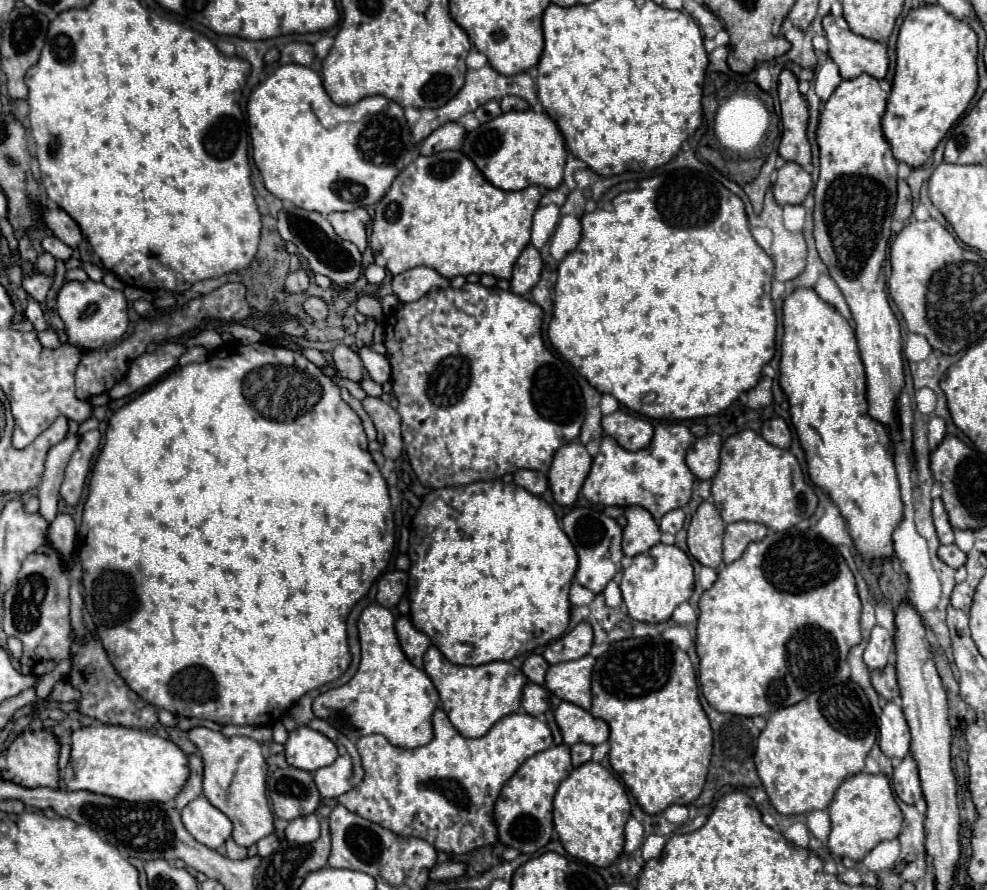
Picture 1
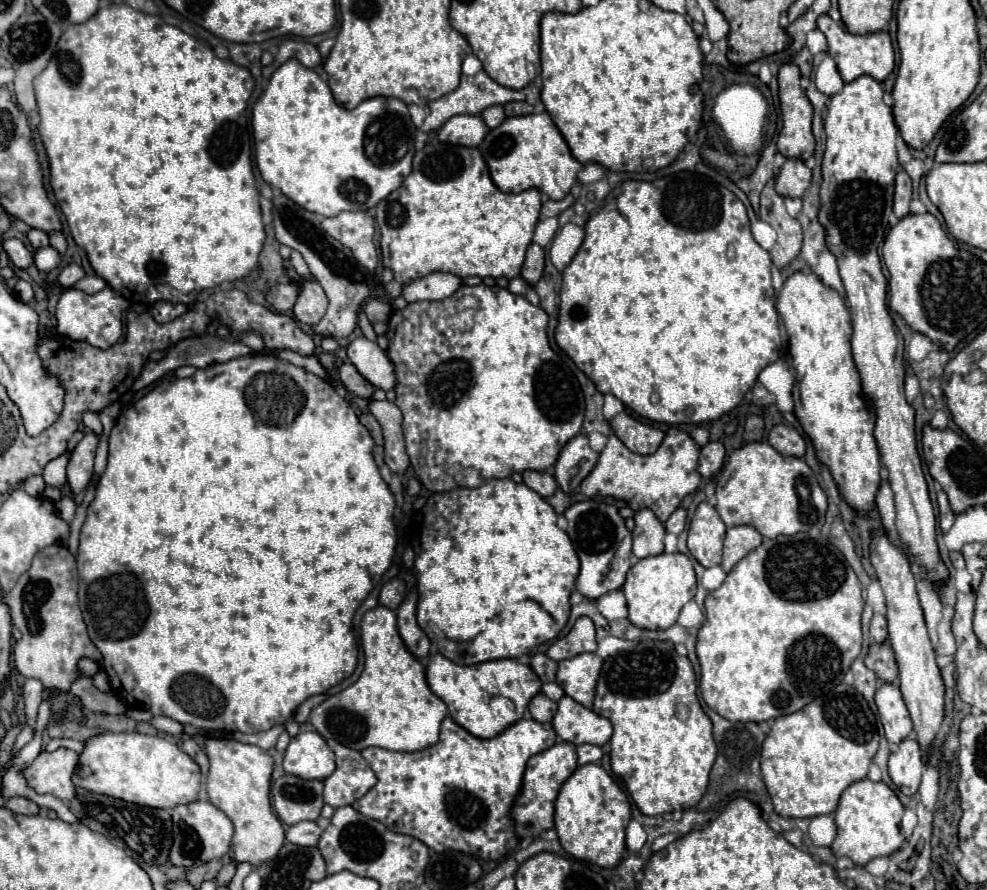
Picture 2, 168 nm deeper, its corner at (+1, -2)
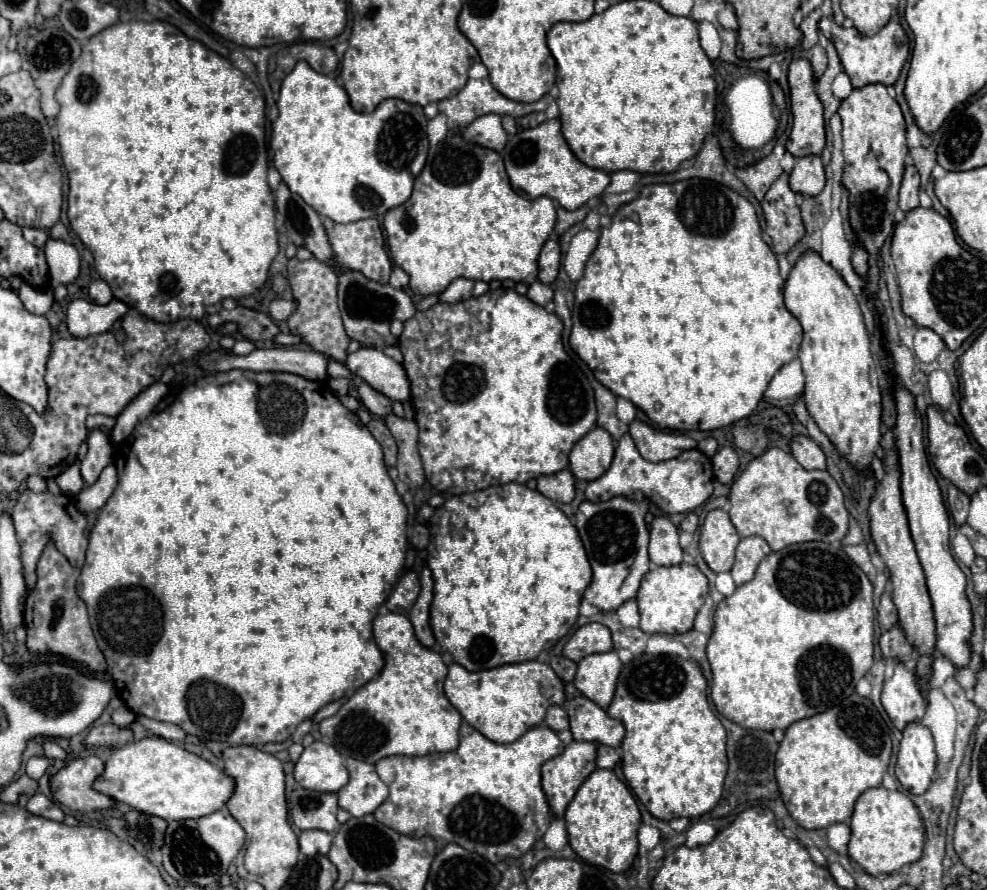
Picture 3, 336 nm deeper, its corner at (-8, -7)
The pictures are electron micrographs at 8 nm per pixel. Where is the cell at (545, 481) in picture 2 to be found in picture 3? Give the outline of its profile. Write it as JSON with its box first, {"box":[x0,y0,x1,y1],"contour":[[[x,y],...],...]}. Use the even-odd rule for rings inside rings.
{"box":[538,468,576,502],"contour":[[[566,468],[566,470],[550,474],[550,476],[540,476],[538,490],[554,502],[572,502],[574,500],[574,480],[576,478]]]}

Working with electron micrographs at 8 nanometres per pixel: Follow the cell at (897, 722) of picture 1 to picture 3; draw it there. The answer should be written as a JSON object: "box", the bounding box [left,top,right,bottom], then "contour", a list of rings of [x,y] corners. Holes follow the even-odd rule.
{"box":[882,662,924,730],"contour":[[[894,662],[894,676],[884,680],[882,706],[892,724],[902,730],[908,722],[920,722],[924,716],[924,692],[918,684],[916,670],[908,670],[904,662]]]}

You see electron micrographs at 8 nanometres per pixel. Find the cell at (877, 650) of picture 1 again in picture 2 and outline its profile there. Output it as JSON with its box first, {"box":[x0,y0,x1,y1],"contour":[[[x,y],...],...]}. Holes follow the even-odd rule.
{"box":[871,615,887,643],"contour":[[[873,615],[871,619],[871,637],[875,643],[885,643],[887,641],[887,621],[881,615]]]}

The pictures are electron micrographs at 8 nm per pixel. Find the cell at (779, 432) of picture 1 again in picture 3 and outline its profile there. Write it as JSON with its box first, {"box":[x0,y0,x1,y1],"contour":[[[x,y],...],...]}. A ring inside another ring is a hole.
{"box":[792,436,826,470],"contour":[[[794,436],[792,456],[804,470],[826,470],[826,456],[822,448],[808,436]]]}

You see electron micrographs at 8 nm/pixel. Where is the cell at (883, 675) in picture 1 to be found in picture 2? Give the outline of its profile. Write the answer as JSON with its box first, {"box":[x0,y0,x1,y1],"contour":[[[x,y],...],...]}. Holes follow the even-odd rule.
{"box":[865,643,897,683],"contour":[[[889,643],[883,645],[871,645],[869,655],[865,659],[867,669],[871,669],[883,683],[893,683],[897,679],[897,663],[891,651]]]}

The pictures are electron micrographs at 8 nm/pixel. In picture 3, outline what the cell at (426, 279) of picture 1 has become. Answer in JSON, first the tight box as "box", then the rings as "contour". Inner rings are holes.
{"box":[440,278,488,302],"contour":[[[456,278],[442,294],[440,294],[440,300],[442,302],[460,302],[460,300],[466,300],[470,298],[472,294],[476,292],[476,296],[488,292],[488,284],[484,282],[478,282],[478,280],[464,280],[464,278]]]}

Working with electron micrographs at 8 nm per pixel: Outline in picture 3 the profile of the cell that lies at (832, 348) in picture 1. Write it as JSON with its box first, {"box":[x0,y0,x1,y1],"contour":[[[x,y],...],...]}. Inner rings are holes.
{"box":[784,252,882,468],"contour":[[[804,252],[786,280],[784,304],[804,328],[798,358],[806,376],[804,400],[810,416],[850,464],[868,468],[882,438],[882,396],[878,368],[870,352],[870,334],[856,296],[842,276],[820,260],[818,252]]]}

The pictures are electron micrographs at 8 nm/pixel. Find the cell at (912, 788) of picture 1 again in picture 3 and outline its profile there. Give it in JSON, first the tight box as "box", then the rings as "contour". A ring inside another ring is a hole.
{"box":[896,722,936,794],"contour":[[[910,722],[902,730],[896,778],[912,794],[924,794],[932,784],[936,752],[932,732],[922,722]]]}

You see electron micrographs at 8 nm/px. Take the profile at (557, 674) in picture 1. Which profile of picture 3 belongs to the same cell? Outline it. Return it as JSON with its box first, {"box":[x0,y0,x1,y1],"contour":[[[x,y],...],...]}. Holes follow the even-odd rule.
{"box":[574,650,622,710],"contour":[[[614,650],[590,654],[584,660],[580,660],[574,684],[586,698],[590,698],[606,710],[614,698],[620,670],[622,662]]]}

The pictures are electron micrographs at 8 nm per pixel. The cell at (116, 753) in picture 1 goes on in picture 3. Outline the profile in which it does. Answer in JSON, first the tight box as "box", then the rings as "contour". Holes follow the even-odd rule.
{"box":[94,736,234,820],"contour":[[[152,736],[116,748],[106,762],[104,774],[94,782],[94,788],[144,814],[160,816],[164,820],[188,820],[220,810],[234,794],[234,780],[208,760],[174,742]]]}

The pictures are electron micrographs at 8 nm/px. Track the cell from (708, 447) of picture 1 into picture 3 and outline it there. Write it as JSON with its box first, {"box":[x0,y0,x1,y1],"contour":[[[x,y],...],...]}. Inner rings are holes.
{"box":[712,448,740,484],"contour":[[[722,448],[714,454],[712,466],[714,466],[714,476],[716,476],[718,482],[732,484],[736,472],[740,468],[740,462],[738,462],[738,456],[732,448]]]}

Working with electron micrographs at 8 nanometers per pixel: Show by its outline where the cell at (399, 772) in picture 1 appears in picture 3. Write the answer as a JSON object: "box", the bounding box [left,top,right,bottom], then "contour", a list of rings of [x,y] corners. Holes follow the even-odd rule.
{"box":[374,722,564,864],"contour":[[[462,722],[460,746],[454,752],[428,756],[388,756],[376,764],[376,772],[390,788],[390,796],[376,808],[374,818],[380,820],[380,824],[412,838],[432,836],[440,850],[446,844],[458,844],[484,856],[492,864],[506,858],[520,858],[538,838],[544,836],[552,822],[552,812],[540,784],[540,768],[546,760],[562,754],[562,750],[564,744],[556,732],[544,724],[530,728],[512,744],[498,744],[482,736],[468,722]]]}

